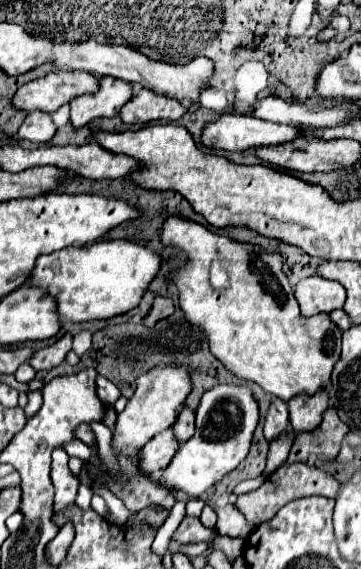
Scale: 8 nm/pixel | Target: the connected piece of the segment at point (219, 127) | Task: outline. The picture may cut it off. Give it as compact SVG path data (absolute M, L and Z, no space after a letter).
M224 113L216 121L210 121L202 127L202 145L208 149L224 149L224 151L250 151L254 147L264 147L264 145L278 145L286 141L298 139L300 129L290 127L290 125L280 125L280 123L270 123L256 119L252 115L236 115L236 113Z

